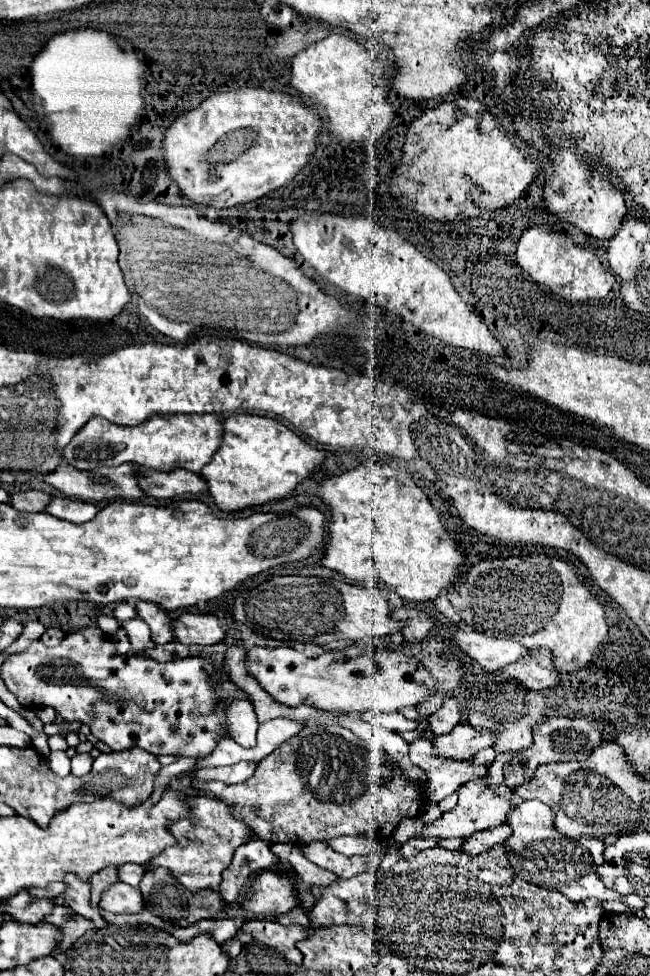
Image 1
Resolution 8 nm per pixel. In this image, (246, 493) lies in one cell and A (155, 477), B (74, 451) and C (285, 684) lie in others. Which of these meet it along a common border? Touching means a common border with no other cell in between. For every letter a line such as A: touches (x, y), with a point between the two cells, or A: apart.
A: touches (205, 480)
B: touches (219, 445)
C: apart

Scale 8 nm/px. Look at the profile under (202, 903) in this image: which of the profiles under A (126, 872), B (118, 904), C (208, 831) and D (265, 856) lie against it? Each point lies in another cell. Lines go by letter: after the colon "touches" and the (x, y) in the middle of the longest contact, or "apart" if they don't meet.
A: touches (142, 877)
B: touches (142, 897)
C: touches (180, 881)
D: touches (222, 898)

